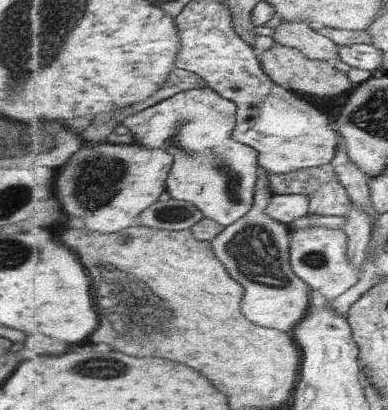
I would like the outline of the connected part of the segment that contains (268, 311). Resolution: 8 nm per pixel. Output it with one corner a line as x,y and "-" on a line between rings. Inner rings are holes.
264,168
261,170
254,207
245,217
226,226
211,242
215,255
222,260
230,275
247,289
246,299
242,301
242,311
246,317
262,327
290,334
309,313
312,289
293,271
290,227
267,214
267,207
275,193
269,180
270,172

